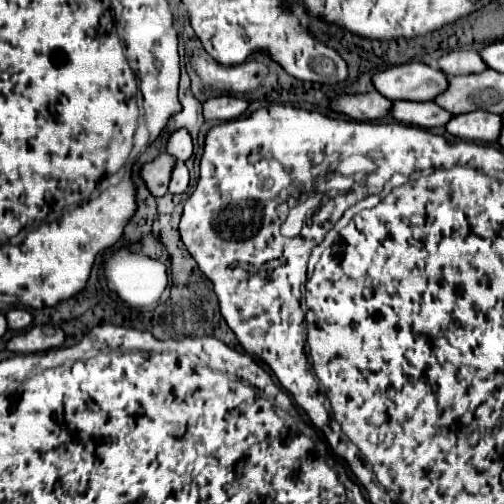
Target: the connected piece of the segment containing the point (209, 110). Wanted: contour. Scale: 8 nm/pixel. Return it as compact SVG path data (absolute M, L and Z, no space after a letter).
M231 95L213 97L203 103L203 117L213 121L231 121L247 109L247 101Z

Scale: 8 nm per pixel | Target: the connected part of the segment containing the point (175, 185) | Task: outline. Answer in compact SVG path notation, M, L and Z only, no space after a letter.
M175 163L173 173L171 173L171 181L169 181L169 193L183 193L189 185L189 171L185 167L185 163Z

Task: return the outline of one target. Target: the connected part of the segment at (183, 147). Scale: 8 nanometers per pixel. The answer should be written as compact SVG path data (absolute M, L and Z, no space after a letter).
M177 129L175 133L171 133L165 151L179 161L187 161L193 153L193 143L191 143L189 133L185 129Z

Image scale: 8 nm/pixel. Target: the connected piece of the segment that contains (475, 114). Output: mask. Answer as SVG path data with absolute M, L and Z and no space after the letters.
M471 111L463 115L453 115L445 129L467 141L495 141L503 129L501 117L487 111Z

